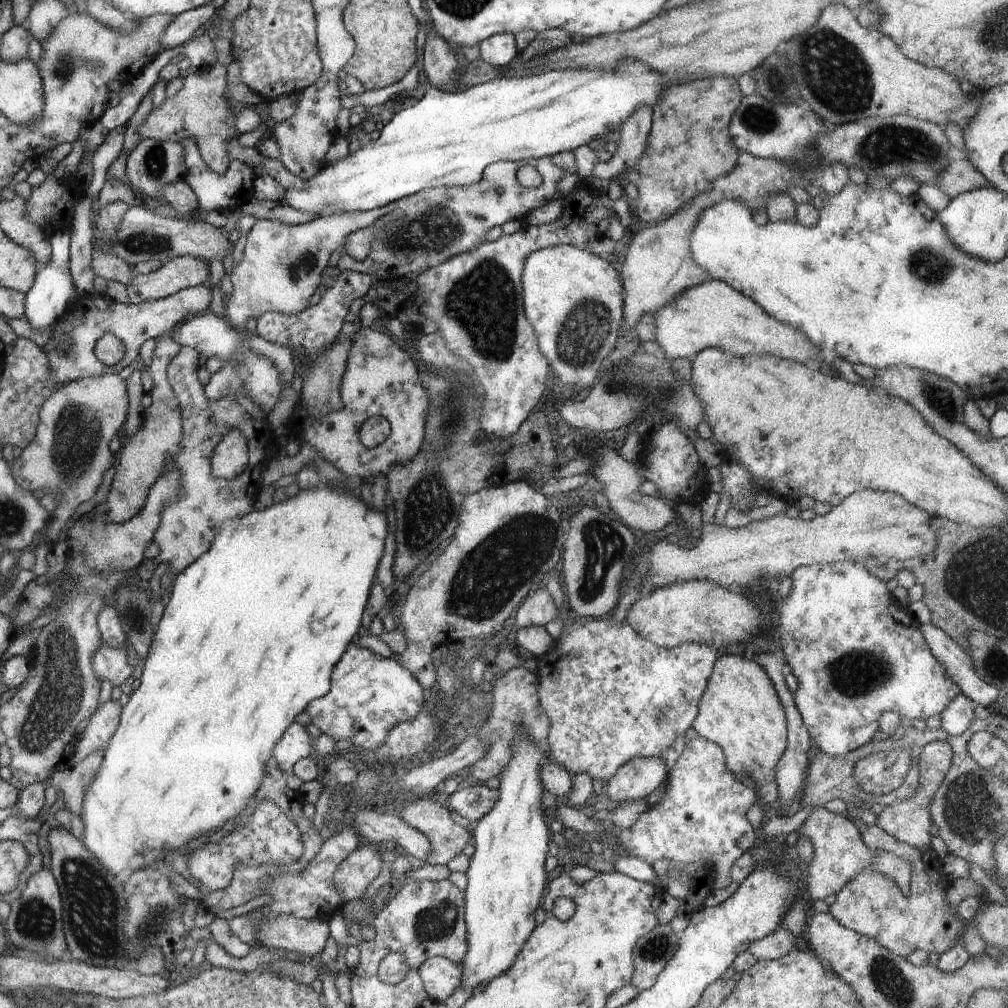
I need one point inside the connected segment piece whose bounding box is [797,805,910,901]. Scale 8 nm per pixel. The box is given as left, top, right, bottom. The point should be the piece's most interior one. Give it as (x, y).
(840, 855)

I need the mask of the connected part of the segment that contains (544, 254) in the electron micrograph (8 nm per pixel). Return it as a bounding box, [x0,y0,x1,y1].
[522,244,624,395]

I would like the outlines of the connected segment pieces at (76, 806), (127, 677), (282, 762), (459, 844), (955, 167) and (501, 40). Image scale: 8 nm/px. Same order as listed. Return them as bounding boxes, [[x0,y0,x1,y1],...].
[[44,750,104,818],[92,640,134,687],[272,723,314,773],[397,795,473,865],[936,158,991,199],[480,33,518,68]]

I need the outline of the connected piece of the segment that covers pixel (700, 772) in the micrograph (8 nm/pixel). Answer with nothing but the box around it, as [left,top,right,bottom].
[615,736,761,888]

